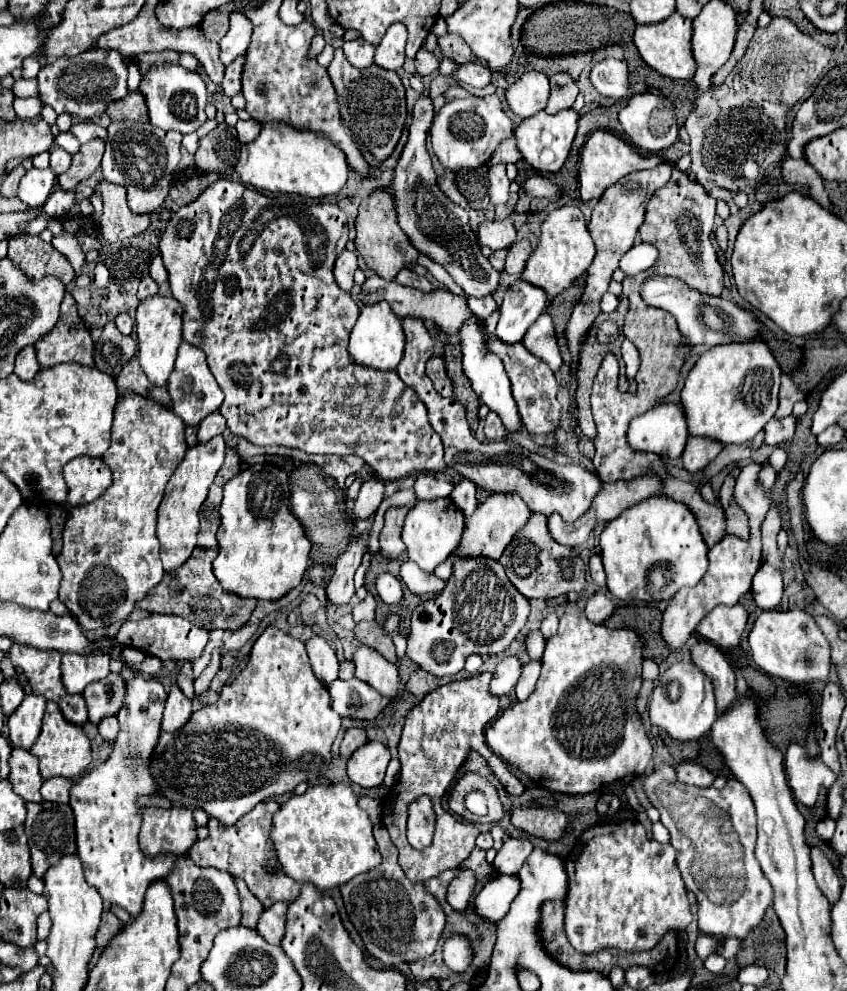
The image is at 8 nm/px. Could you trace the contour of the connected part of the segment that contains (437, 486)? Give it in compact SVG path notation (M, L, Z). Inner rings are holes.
M417 475L415 479L415 497L417 499L425 499L425 501L435 501L435 499L447 499L453 491L453 483L437 479L433 475Z

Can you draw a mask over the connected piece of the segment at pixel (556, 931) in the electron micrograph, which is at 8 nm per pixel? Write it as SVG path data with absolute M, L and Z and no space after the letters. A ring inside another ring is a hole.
M549 901L543 907L543 921L541 921L541 935L547 951L569 969L575 971L599 971L603 975L609 975L613 965L605 965L599 961L597 955L577 955L573 945L569 943L563 927L563 903L561 901Z

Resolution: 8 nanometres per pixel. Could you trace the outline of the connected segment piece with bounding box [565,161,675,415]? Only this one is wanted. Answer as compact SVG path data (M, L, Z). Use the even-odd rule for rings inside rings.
M663 161L659 163L655 169L647 169L647 171L635 171L635 173L629 173L625 175L621 181L617 181L615 185L611 185L603 197L599 199L599 203L595 205L593 209L593 215L591 215L591 221L589 221L589 233L595 241L595 247L597 247L597 255L589 267L589 275L587 275L587 285L585 285L585 291L583 291L583 297L581 301L575 305L573 309L573 315L565 327L565 337L567 337L567 345L569 345L569 351L571 351L571 387L569 387L569 395L571 395L571 415L577 413L577 401L575 401L575 391L577 391L577 365L579 365L579 347L581 343L585 341L589 329L593 327L597 315L601 313L601 297L607 293L609 289L609 283L611 283L611 277L613 277L613 271L619 267L619 259L633 247L635 243L635 235L643 223L643 217L645 217L645 207L651 199L651 195L663 187L669 177L671 177L671 171L675 167L675 161Z

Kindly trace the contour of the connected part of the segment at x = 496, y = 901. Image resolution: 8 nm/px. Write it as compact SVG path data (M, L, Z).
M499 873L473 899L473 911L487 923L499 923L519 893L519 879Z

